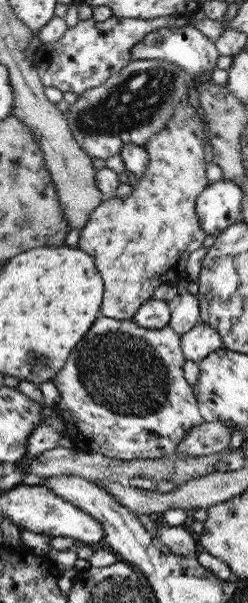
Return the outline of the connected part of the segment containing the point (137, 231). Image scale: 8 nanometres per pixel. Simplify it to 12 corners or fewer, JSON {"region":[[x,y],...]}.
{"region":[[187,96],[148,138],[128,196],[105,198],[76,244],[99,314],[132,319],[186,279],[206,234],[202,113]]}

